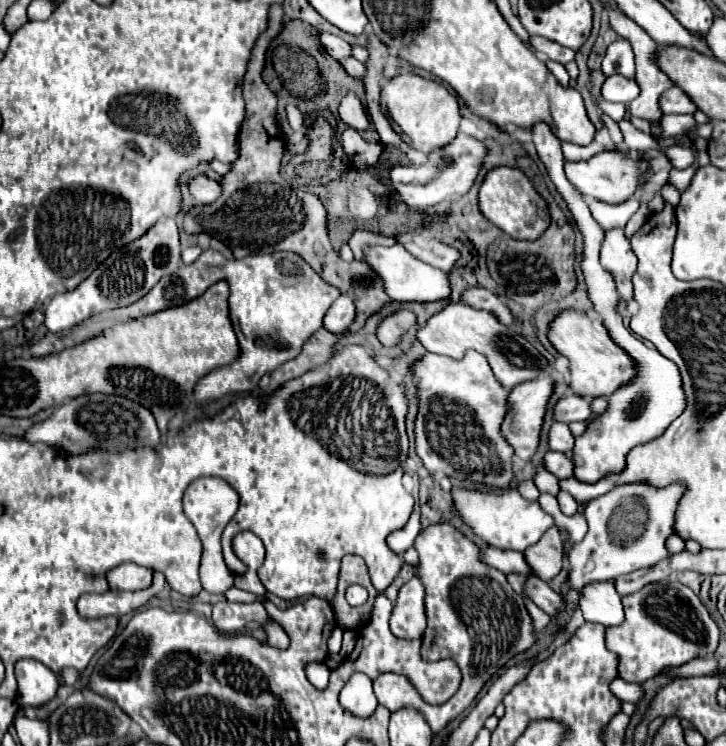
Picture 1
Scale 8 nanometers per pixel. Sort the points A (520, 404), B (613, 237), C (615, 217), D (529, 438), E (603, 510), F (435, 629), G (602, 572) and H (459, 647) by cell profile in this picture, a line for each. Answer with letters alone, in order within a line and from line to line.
A D
B
C
E G
F H

